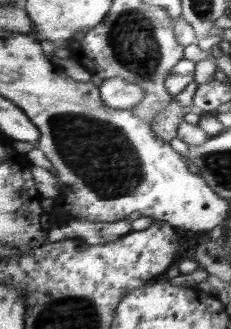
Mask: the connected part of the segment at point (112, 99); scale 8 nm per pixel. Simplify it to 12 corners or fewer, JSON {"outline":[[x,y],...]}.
{"outline":[[120,77],[104,79],[102,100],[112,108],[132,108],[142,87]]}

